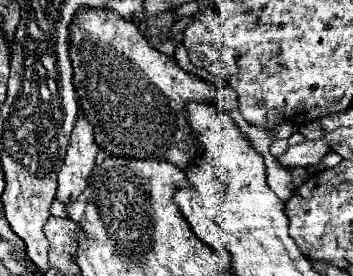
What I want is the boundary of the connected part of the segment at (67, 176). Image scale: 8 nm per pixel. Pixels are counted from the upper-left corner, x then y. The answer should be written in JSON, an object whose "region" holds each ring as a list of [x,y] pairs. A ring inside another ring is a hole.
{"region":[[[78,110],[78,120],[70,136],[68,152],[64,156],[64,168],[58,172],[58,200],[62,204],[68,204],[74,200],[80,192],[86,188],[86,178],[90,176],[94,164],[96,164],[96,154],[98,154],[98,144],[94,142],[94,128],[84,116],[84,110]]]}

